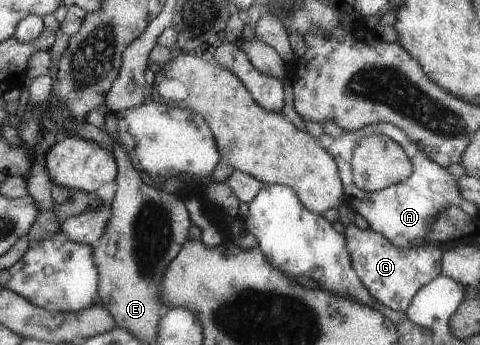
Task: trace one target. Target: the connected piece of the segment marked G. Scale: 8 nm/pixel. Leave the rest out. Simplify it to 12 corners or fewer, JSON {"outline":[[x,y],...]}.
{"outline":[[348,224],[350,266],[366,290],[405,312],[441,274],[441,248],[398,248]]}

